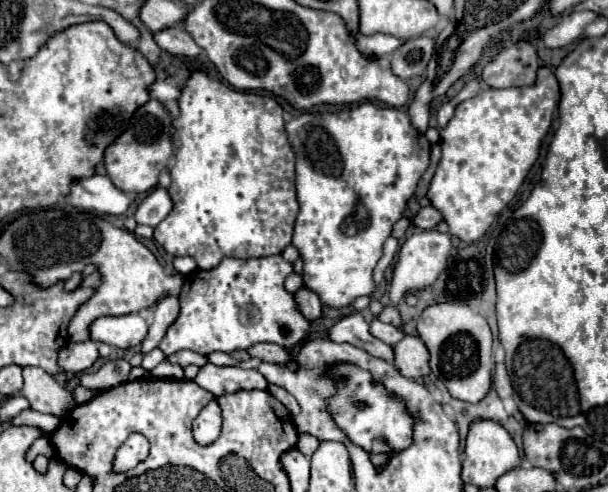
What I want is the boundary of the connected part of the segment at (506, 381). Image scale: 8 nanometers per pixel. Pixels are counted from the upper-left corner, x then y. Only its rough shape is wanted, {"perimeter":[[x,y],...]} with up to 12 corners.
{"perimeter":[[505,367],[495,371],[495,389],[501,399],[511,397],[511,379]]}

